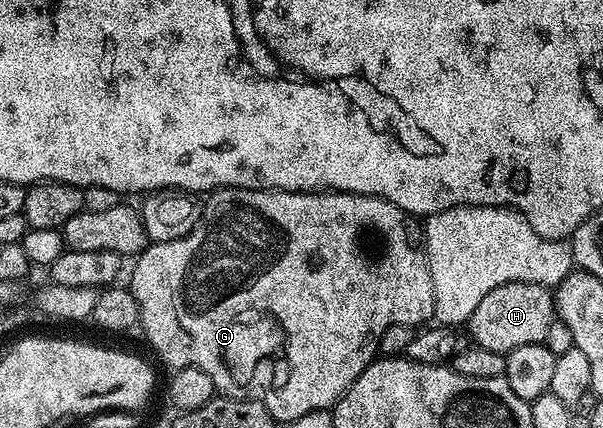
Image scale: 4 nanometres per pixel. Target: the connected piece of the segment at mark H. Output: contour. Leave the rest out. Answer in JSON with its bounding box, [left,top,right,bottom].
[467,282,555,354]

